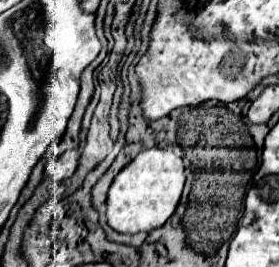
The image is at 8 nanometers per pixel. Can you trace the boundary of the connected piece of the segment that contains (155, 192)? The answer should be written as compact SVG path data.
M146 149L130 165L126 165L114 179L108 199L106 217L118 233L140 233L162 227L178 207L186 183L184 163L170 149Z

